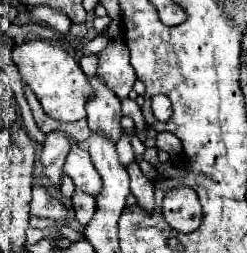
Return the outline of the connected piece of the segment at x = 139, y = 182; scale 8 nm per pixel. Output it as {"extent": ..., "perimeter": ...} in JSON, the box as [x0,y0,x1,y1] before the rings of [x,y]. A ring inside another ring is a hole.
{"extent":[126,162,156,212],"perimeter":[[[138,162],[128,164],[126,170],[128,170],[128,174],[130,174],[130,190],[132,190],[132,194],[136,196],[138,204],[140,204],[146,212],[152,212],[152,210],[154,210],[154,204],[156,204],[152,180],[148,180],[148,178],[142,174]]]}

